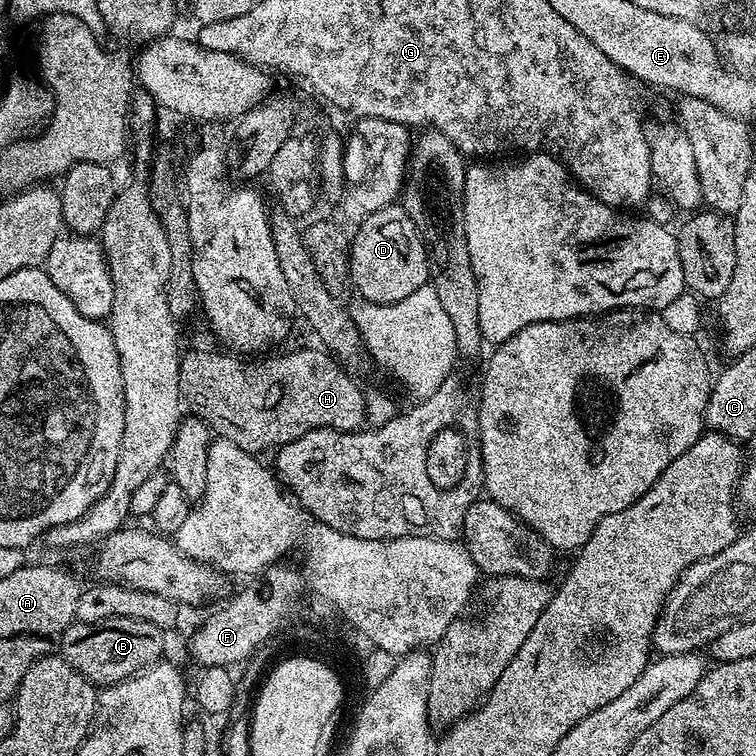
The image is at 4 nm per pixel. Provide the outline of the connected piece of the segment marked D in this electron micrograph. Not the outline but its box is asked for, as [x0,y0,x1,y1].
[348,202,430,304]

